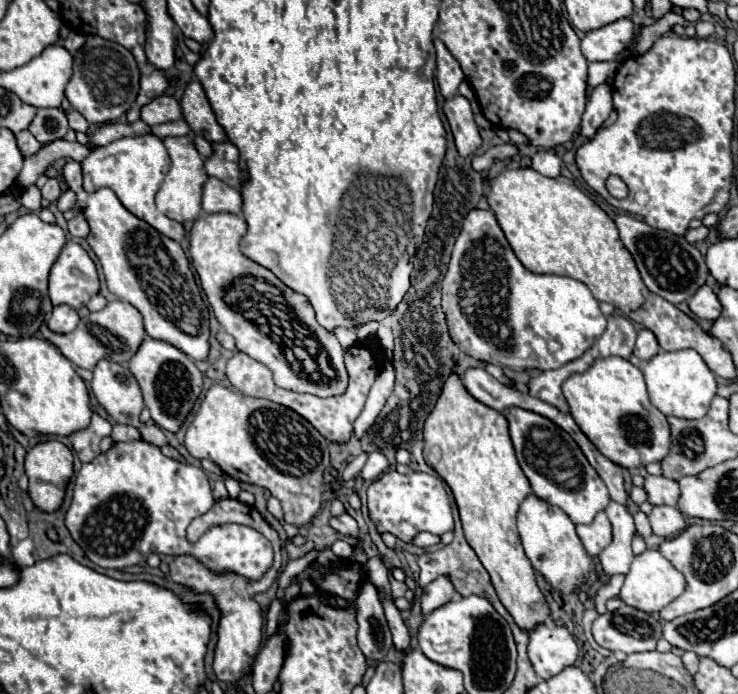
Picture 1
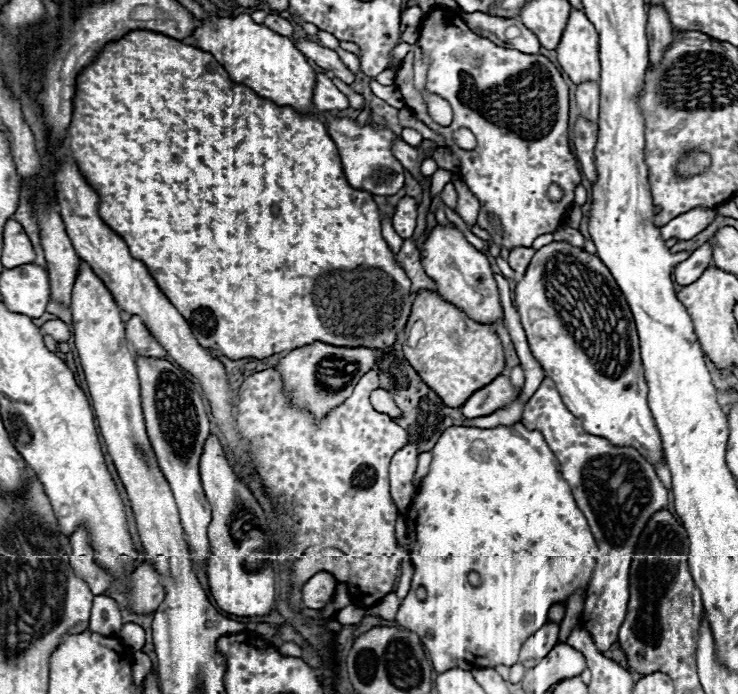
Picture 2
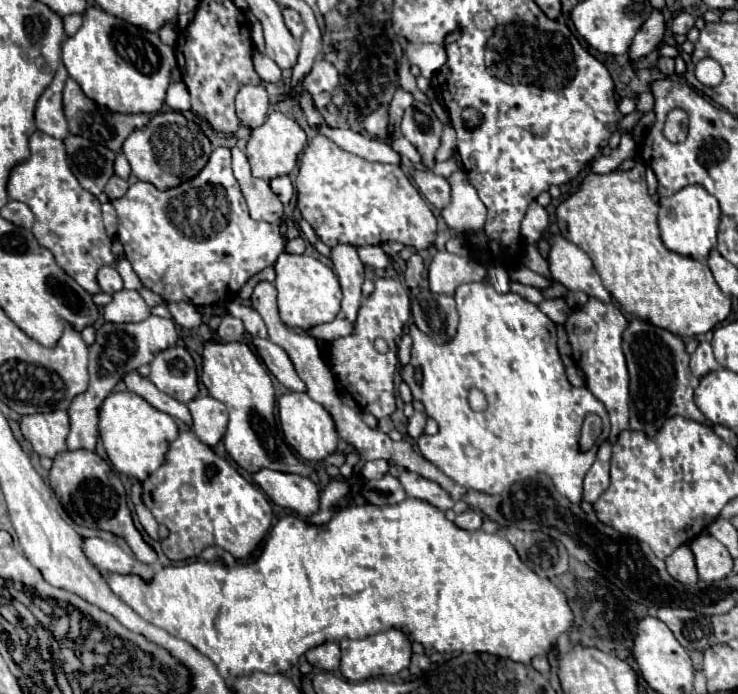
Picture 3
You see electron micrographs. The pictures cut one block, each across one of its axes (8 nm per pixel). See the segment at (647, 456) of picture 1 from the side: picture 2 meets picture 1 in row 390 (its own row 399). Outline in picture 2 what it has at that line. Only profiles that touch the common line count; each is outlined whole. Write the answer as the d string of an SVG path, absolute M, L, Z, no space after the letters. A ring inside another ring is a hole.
M568 242L542 246L536 250L524 278L516 284L516 308L534 358L542 364L546 376L554 380L568 410L582 418L584 430L608 440L612 446L636 448L654 466L660 462L664 464L662 438L646 402L648 388L642 376L644 366L636 324L628 302L600 258Z

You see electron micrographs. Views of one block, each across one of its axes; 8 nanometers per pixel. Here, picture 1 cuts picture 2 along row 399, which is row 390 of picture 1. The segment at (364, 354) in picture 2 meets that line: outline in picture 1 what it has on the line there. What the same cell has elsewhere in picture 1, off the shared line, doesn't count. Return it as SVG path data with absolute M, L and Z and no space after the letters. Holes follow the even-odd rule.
M202 214L190 230L190 262L216 320L236 338L238 352L248 354L272 372L276 386L318 398L342 396L348 388L344 348L334 334L328 334L316 322L312 306L300 294L292 294L270 270L240 252L238 242L244 234L246 222L238 214Z

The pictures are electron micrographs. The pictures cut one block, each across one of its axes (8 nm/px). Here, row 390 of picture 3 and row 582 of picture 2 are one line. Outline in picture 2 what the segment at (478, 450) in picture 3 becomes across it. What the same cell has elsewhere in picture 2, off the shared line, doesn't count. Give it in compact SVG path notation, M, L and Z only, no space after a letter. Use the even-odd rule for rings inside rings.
M516 422L512 426L496 426L496 428L452 426L452 428L444 430L440 440L432 448L430 470L424 476L420 488L416 490L416 496L410 504L410 510L416 510L416 516L414 516L416 546L410 552L410 560L414 564L414 576L412 576L412 588L410 588L408 596L402 600L400 610L396 614L396 622L420 636L422 644L430 652L430 658L432 658L432 664L434 664L436 672L450 670L452 666L456 666L456 660L466 660L474 668L496 668L498 664L514 666L518 662L518 652L520 652L524 640L528 640L528 636L532 636L538 628L542 628L546 624L548 610L554 604L566 604L568 598L578 588L582 588L582 592L588 588L588 584L592 580L592 574L594 574L598 554L600 554L600 550L596 546L596 540L594 540L594 536L592 536L592 532L586 524L586 518L574 502L570 486L560 474L560 462L556 460L554 452L548 448L544 436L538 430L528 430L522 422ZM468 572L478 572L480 574L482 584L478 588L474 588L468 582ZM418 586L426 588L426 592L428 592L426 600L416 598L416 588Z

